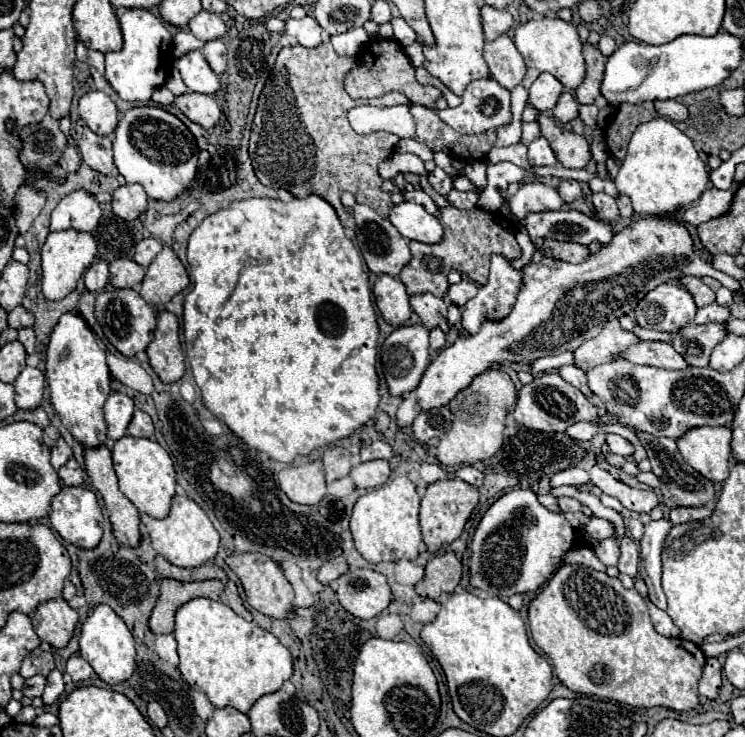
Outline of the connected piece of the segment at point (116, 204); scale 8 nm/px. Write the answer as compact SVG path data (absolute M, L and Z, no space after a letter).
M124 184L112 194L112 210L122 220L136 220L146 210L148 196L140 184Z

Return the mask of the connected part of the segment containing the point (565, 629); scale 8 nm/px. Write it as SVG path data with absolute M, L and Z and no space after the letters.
M564 564L530 602L528 622L532 640L552 660L558 680L576 694L616 700L632 708L666 706L676 712L692 710L698 704L698 682L706 664L704 652L684 638L658 634L650 622L644 598L634 588L624 588L618 578L606 576L606 572Z

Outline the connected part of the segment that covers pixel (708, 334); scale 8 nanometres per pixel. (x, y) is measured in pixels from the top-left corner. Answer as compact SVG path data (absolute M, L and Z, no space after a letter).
M726 322L688 324L672 338L672 346L690 366L708 366L712 350L726 338L726 334Z

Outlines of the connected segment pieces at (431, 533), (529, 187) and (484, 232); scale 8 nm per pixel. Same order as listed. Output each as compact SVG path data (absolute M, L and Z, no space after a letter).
M446 478L430 484L420 504L420 528L426 548L430 552L438 552L450 542L454 542L462 534L476 504L478 504L478 490L460 478Z
M526 182L520 186L516 194L506 198L510 214L516 220L522 220L530 212L548 212L548 210L560 210L564 200L560 198L558 190L552 186L546 186L542 182Z
M454 206L440 208L438 222L444 228L444 238L440 244L422 244L422 242L410 242L412 260L402 268L400 280L404 282L410 296L430 292L438 298L442 298L450 284L446 280L450 270L458 270L460 274L470 276L476 284L488 282L488 268L492 254L500 254L504 258L520 258L522 250L512 234L512 230L506 224L506 218L500 212L486 212L482 208L472 210L460 210Z

